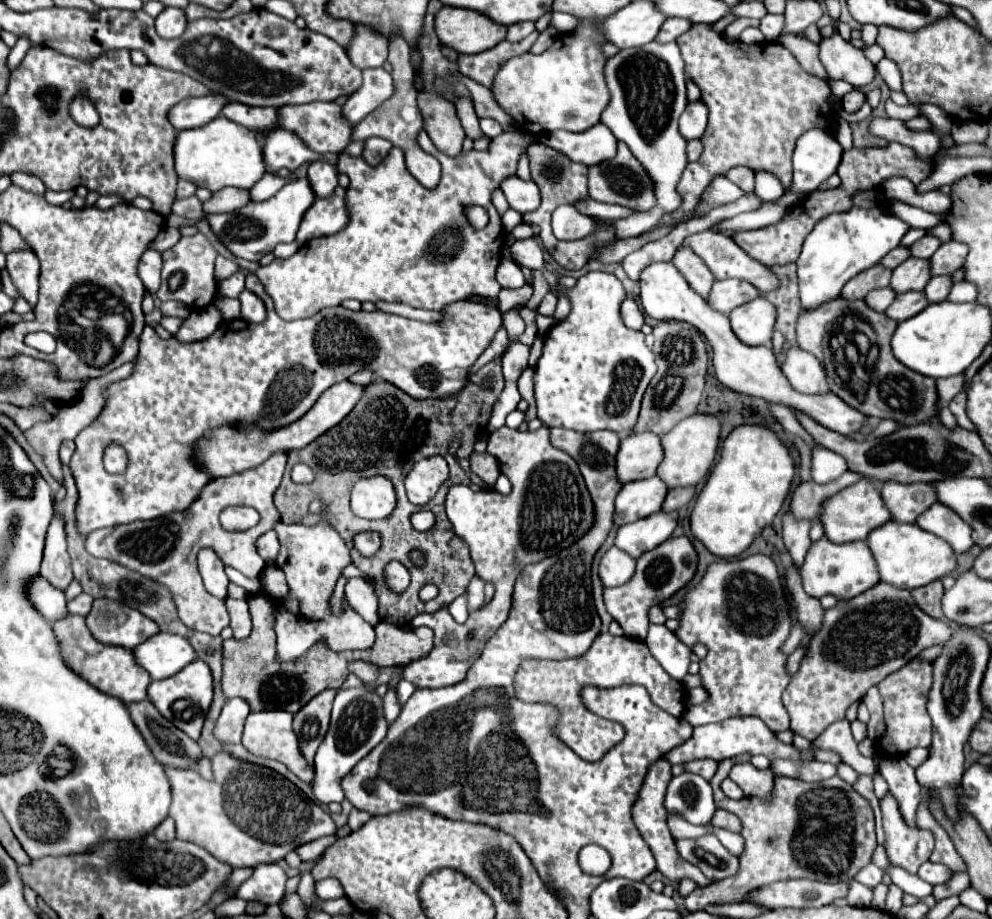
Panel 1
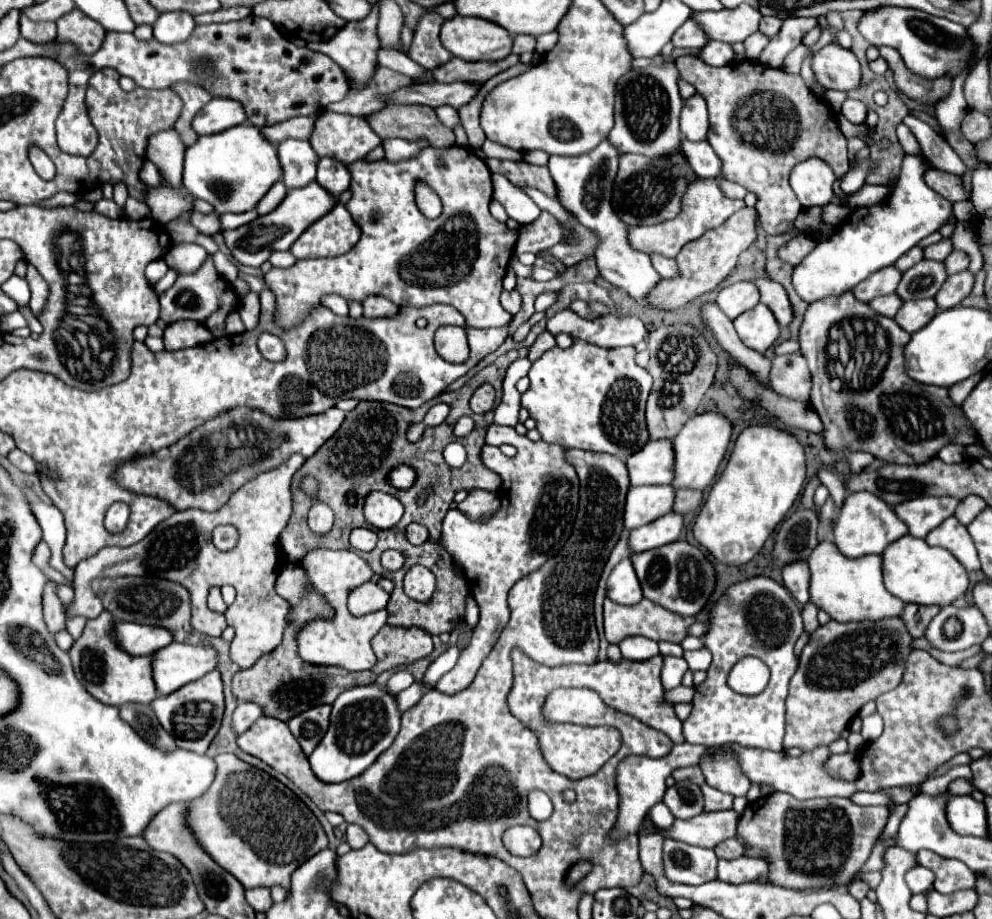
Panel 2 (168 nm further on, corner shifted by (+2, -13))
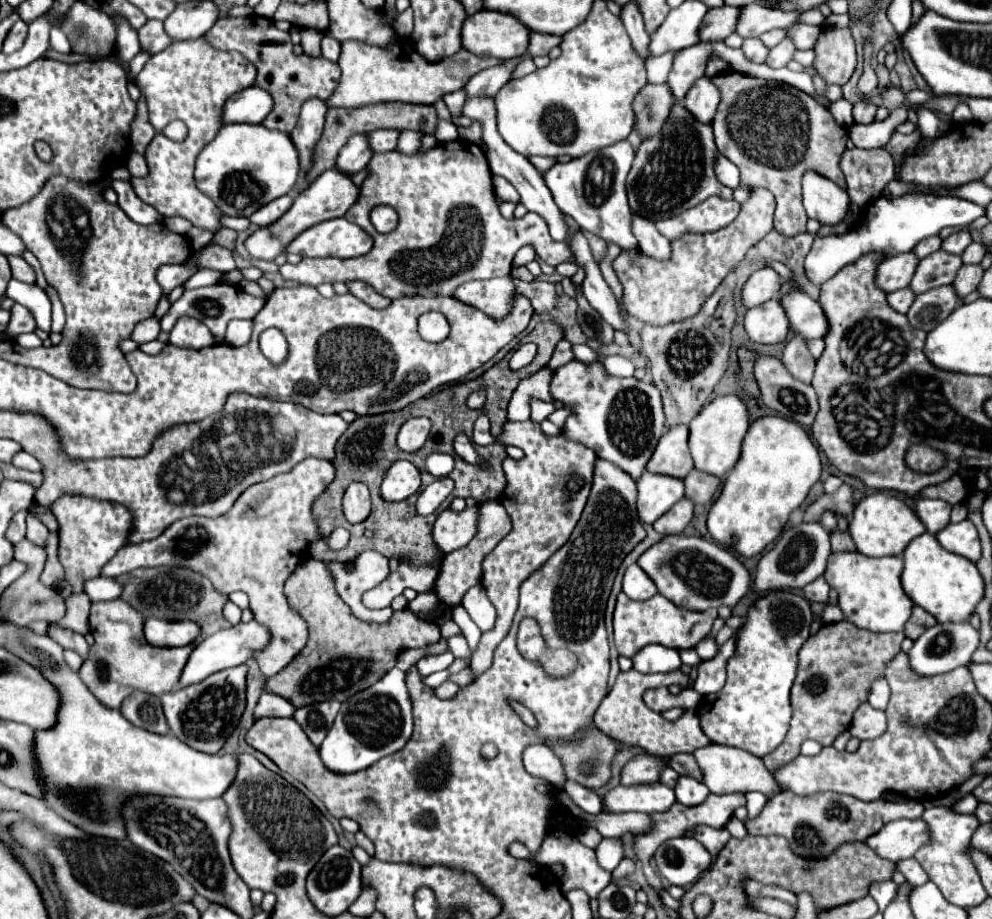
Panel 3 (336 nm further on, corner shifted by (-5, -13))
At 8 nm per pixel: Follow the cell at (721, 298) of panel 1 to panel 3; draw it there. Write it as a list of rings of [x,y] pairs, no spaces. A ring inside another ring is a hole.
[[[761,267],[743,285],[743,303],[747,309],[775,299],[781,289],[781,277],[773,267]]]

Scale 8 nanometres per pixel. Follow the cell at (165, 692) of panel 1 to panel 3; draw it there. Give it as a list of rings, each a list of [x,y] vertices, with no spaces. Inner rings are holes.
[[[239,665],[239,667],[217,671],[215,675],[209,675],[197,685],[163,693],[161,703],[171,733],[179,741],[183,741],[185,745],[197,751],[219,753],[227,737],[239,725],[239,719],[245,711],[245,687],[247,687],[245,677],[247,677],[247,665]]]

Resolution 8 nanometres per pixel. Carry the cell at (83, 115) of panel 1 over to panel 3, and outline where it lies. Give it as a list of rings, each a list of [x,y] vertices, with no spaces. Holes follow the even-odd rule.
[[[249,15],[245,19],[241,17],[223,17],[215,23],[215,27],[205,35],[205,39],[221,51],[235,49],[243,53],[243,57],[251,59],[251,63],[257,67],[257,81],[255,85],[269,91],[275,99],[275,107],[271,115],[263,121],[265,127],[277,129],[283,133],[291,133],[297,119],[299,109],[305,103],[305,99],[317,97],[317,99],[329,99],[329,95],[339,85],[341,69],[337,63],[331,63],[323,57],[307,57],[307,55],[295,55],[293,43],[289,39],[289,33],[279,31],[271,19],[263,19],[259,15]]]

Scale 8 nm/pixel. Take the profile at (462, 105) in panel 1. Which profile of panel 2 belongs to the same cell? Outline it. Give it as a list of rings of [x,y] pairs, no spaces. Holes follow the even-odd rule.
[[[446,105],[446,107],[438,107],[436,115],[438,115],[438,119],[440,119],[446,127],[450,127],[450,129],[454,129],[454,127],[460,123],[460,115],[458,115],[458,111],[456,111],[454,107],[450,107],[450,105]]]

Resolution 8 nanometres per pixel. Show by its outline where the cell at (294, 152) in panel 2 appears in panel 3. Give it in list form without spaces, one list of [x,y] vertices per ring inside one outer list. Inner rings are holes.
[[[307,99],[301,107],[299,123],[291,131],[291,139],[293,139],[295,147],[299,147],[299,155],[303,155],[303,173],[311,165],[311,151],[313,151],[315,143],[319,141],[319,135],[323,133],[325,113],[327,113],[325,101]]]

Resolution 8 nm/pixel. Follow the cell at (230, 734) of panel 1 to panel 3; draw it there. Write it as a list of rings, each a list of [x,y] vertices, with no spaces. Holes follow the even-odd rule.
[[[265,691],[259,697],[259,703],[255,707],[255,719],[261,719],[261,717],[293,717],[293,713],[295,713],[295,705],[291,701],[287,701],[281,695],[269,693],[269,691]]]

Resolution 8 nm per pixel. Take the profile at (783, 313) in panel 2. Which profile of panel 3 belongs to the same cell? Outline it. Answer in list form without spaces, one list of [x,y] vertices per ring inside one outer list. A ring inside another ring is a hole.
[[[789,291],[781,303],[787,311],[789,323],[799,335],[805,339],[825,339],[829,333],[829,321],[815,299],[811,299],[807,293],[799,295],[799,291]]]

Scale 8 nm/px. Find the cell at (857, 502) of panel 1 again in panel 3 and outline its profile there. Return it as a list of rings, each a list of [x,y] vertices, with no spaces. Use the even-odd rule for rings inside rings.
[[[871,493],[855,505],[853,517],[849,521],[849,535],[855,541],[859,553],[867,557],[883,557],[883,555],[901,555],[905,547],[919,535],[927,533],[925,525],[919,521],[913,507],[903,501],[899,495],[891,493]]]

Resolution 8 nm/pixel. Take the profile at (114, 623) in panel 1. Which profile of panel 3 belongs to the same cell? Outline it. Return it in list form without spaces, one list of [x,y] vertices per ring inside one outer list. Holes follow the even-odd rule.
[[[147,619],[145,637],[159,647],[183,647],[199,637],[199,625],[191,621],[167,621]]]

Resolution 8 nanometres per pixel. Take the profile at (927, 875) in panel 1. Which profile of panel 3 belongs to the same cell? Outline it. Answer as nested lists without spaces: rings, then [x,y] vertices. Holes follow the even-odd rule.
[[[913,857],[897,861],[897,869],[903,873],[903,877],[907,879],[907,883],[913,885],[913,887],[923,885],[923,883],[929,881],[929,879],[927,879],[927,873],[923,871],[923,867],[919,867],[919,863],[917,863]]]

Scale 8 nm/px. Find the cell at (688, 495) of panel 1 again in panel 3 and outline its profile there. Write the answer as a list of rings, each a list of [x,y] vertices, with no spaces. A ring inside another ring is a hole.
[[[693,469],[683,481],[685,481],[685,497],[691,499],[695,505],[709,503],[721,483],[715,475],[703,473],[699,469]]]

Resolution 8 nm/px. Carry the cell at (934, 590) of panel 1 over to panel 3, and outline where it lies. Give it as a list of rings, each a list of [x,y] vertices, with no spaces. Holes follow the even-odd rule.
[[[913,607],[913,613],[911,613],[911,617],[909,617],[907,625],[905,625],[905,635],[907,635],[909,639],[915,641],[925,629],[933,627],[935,623],[937,623],[935,617],[929,615],[925,609],[921,609],[921,607]]]

